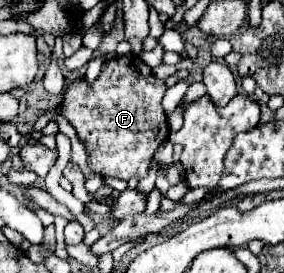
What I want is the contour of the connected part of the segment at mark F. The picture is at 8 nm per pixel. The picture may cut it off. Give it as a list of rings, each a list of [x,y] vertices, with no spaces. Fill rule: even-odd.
[[[139,57],[132,61],[106,61],[94,83],[76,79],[66,85],[62,115],[70,121],[84,143],[94,173],[118,179],[146,177],[154,151],[170,133],[166,113],[160,105],[164,91],[164,81],[154,77],[152,69]]]

